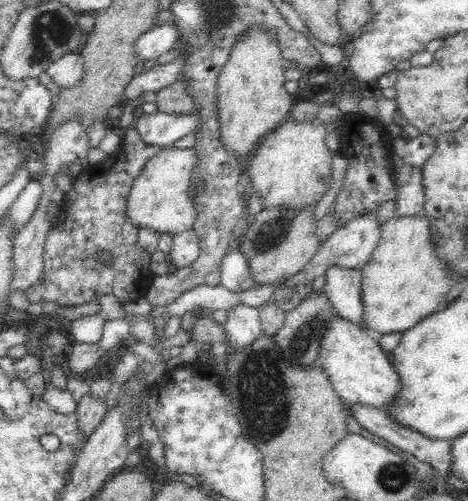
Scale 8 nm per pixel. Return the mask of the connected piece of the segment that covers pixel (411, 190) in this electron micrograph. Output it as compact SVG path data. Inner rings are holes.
M405 163L397 178L398 195L396 198L396 216L411 216L411 214L422 214L424 212L425 191L424 191L425 171L422 166L413 166Z

